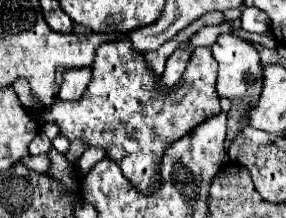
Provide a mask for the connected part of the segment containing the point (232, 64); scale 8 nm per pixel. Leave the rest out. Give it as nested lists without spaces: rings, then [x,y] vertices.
[[[220,34],[212,44],[212,56],[218,62],[218,96],[240,98],[244,104],[254,104],[262,92],[262,68],[256,48],[234,34]]]

